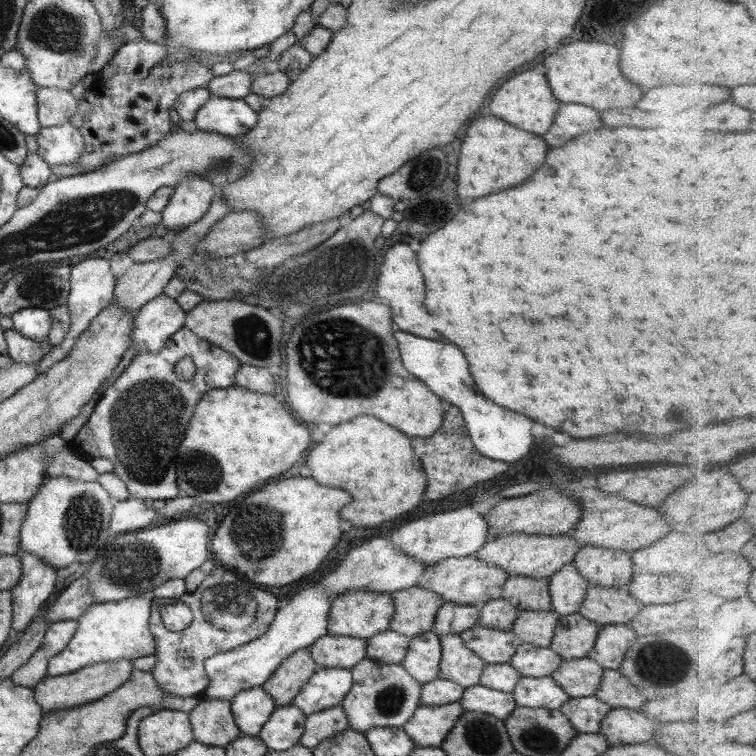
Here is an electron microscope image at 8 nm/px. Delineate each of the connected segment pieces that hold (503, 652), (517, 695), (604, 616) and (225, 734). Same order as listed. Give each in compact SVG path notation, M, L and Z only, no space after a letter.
M479 624L458 635L463 645L485 664L508 663L511 655L522 644L512 631L490 629Z
M550 676L520 677L510 693L517 705L534 709L558 709L568 699L565 691Z
M589 585L577 613L598 626L626 624L641 606L625 589Z
M207 699L188 713L193 741L207 746L224 747L241 736L230 711L230 701Z

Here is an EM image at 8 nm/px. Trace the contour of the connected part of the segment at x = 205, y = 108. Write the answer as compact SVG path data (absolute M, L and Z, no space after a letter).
M210 96L193 117L193 124L195 124L196 130L212 131L215 134L221 134L221 136L233 136L244 135L247 133L257 121L257 114L253 112L243 99L235 98L219 98Z

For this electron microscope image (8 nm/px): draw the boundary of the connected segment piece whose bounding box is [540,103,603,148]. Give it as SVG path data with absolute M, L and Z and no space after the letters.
M562 103L557 107L549 132L540 137L547 146L555 148L583 132L599 129L602 125L596 110L582 104Z

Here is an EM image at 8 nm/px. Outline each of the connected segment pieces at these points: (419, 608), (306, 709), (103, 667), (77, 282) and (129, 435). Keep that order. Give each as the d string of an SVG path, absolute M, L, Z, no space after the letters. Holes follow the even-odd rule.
M417 585L389 593L393 601L393 616L389 630L405 638L431 631L437 609L443 600L438 594Z
M323 667L307 679L293 697L292 704L307 717L311 713L339 705L352 682L350 670Z
M119 659L117 661L97 662L92 665L81 667L81 669L61 676L45 676L33 688L35 702L43 714L51 713L61 709L70 709L84 705L104 697L121 686L131 674L131 661Z
M90 256L89 258L83 258L83 260L70 267L69 294L66 298L66 306L70 320L69 330L57 346L51 347L51 349L43 355L43 364L37 362L37 376L38 374L44 373L47 363L63 359L65 355L69 353L69 349L73 349L77 337L79 337L83 331L87 330L91 319L95 318L113 298L115 279L117 278L113 276L111 272L109 260L102 257Z
M181 327L167 339L167 342L161 346L161 350L157 350L157 354L151 352L135 354L129 366L121 372L121 376L103 391L89 419L75 435L75 446L87 454L87 458L101 457L111 461L112 473L127 486L129 498L163 501L175 498L180 492L175 482L177 446L184 437L187 422L192 418L193 408L205 392L235 387L234 374L240 366L233 354L197 338L191 330ZM184 356L188 356L195 367L195 374L189 381L178 380L173 373L173 364Z

